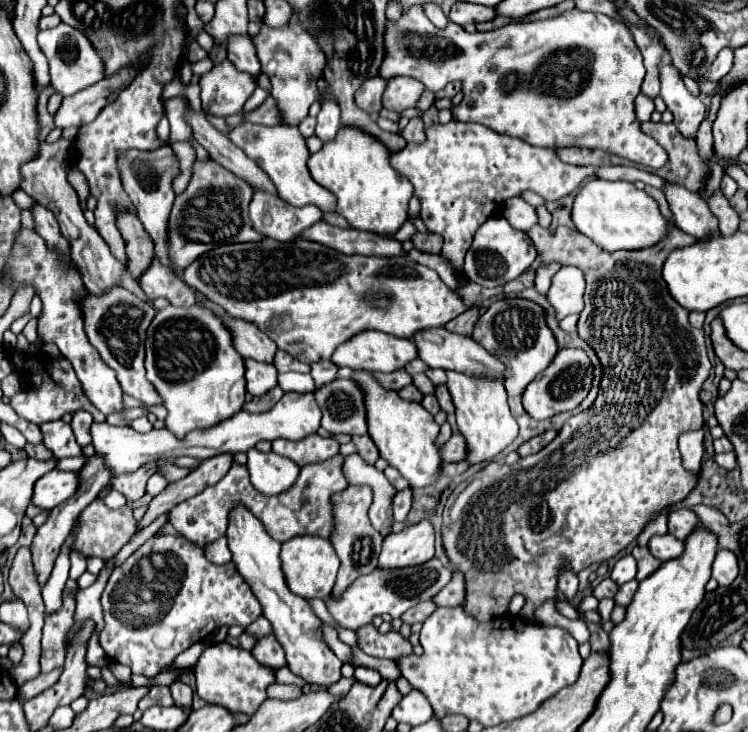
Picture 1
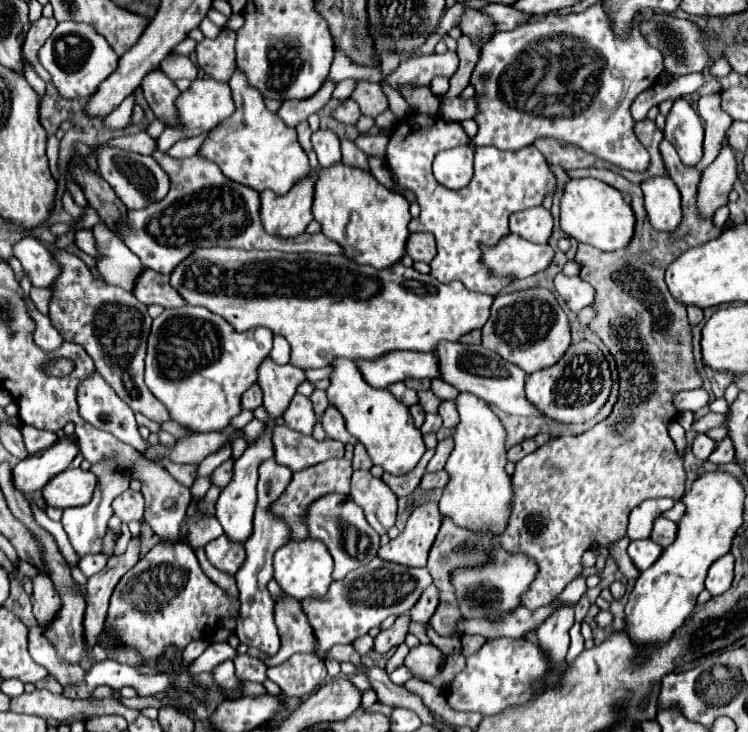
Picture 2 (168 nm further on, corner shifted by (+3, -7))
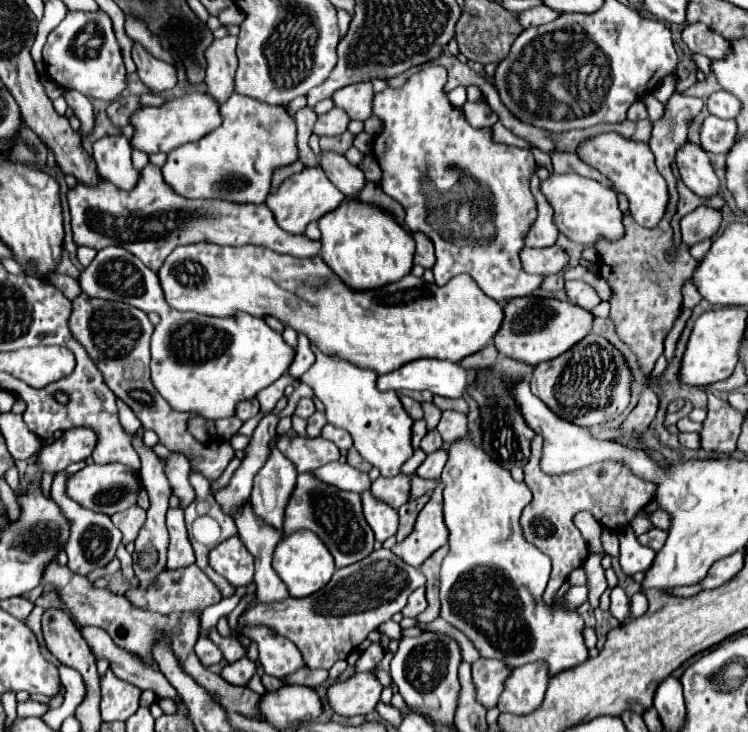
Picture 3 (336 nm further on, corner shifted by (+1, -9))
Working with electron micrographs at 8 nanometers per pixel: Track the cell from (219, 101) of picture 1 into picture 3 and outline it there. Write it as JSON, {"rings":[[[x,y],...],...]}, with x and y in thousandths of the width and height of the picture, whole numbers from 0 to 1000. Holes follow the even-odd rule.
{"rings":[[[263,124],[229,135],[215,146],[191,146],[175,160],[175,168],[180,171],[180,184],[175,190],[175,198],[202,212],[213,206],[226,209],[247,195],[266,193],[269,187],[274,187],[287,173],[295,171],[293,146],[295,143],[285,133],[279,133],[279,127],[263,127]]]}

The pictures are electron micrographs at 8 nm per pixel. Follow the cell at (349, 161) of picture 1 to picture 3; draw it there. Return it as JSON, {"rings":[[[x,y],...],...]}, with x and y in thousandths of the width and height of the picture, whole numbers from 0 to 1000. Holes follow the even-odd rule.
{"rings":[[[461,269],[453,283],[426,299],[426,313],[432,318],[429,351],[472,395],[501,395],[533,384],[552,365],[552,321],[541,318],[520,288],[507,286],[499,277],[485,277],[477,269]]]}

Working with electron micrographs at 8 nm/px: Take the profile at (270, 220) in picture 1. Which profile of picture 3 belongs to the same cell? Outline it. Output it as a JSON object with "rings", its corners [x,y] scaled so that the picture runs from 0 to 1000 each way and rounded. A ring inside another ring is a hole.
{"rings":[[[426,225],[421,228],[410,228],[402,236],[392,236],[386,239],[368,264],[357,266],[357,283],[365,288],[368,302],[376,313],[381,313],[384,318],[405,318],[410,305],[424,302],[429,294],[434,294],[437,288],[443,288],[445,283],[451,283],[459,272],[459,264],[437,245],[437,239],[432,236],[432,231]]]}

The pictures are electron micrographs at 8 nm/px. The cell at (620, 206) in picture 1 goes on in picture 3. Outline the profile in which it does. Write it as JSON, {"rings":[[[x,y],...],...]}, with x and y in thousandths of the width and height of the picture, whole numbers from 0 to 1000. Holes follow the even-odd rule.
{"rings":[[[755,236],[755,239],[734,239],[731,247],[723,247],[723,261],[742,286],[739,302],[745,313],[755,318],[763,329],[790,337],[803,327],[828,329],[836,321],[833,288],[828,286],[825,264],[820,258],[806,255],[803,250],[777,242],[771,236]]]}

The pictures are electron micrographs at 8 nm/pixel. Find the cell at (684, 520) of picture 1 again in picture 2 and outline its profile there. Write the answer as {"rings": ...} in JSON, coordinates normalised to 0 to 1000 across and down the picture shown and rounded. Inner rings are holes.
{"rings":[[[878,706],[873,714],[873,725],[870,725],[870,739],[876,739],[884,747],[892,747],[902,739],[905,731],[905,714],[889,709],[889,706]]]}

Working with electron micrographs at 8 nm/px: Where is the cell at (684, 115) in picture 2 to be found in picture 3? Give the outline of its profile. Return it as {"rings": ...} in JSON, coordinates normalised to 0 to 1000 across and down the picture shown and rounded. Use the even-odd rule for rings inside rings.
{"rings":[[[916,193],[902,214],[913,250],[937,269],[951,269],[961,261],[961,245],[951,228],[948,209],[924,193]]]}

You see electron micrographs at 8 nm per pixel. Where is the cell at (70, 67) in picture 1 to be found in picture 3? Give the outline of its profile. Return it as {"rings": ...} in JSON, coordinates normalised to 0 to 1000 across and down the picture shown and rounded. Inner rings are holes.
{"rings":[[[90,18],[90,23],[66,45],[57,64],[63,100],[84,122],[100,122],[116,133],[138,138],[154,135],[167,122],[167,89],[154,56],[148,26],[138,18]]]}

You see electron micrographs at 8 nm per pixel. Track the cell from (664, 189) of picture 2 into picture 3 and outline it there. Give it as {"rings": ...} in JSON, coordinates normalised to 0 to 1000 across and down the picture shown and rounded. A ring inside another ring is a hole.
{"rings":[[[809,182],[809,184],[782,193],[782,198],[777,198],[777,204],[771,209],[785,225],[801,231],[809,242],[814,242],[822,261],[830,261],[833,266],[838,266],[841,288],[854,307],[873,313],[884,305],[884,299],[889,296],[889,288],[892,288],[894,261],[892,261],[889,245],[884,242],[884,236],[876,228],[868,198],[833,190],[825,182]]]}

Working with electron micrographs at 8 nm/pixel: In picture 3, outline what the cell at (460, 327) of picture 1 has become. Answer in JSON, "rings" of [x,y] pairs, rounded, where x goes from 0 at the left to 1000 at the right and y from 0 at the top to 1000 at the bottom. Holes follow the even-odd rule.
{"rings":[[[654,466],[643,480],[638,480],[638,482],[632,482],[632,485],[627,485],[627,488],[622,488],[619,493],[616,493],[616,499],[622,501],[622,504],[635,504],[635,501],[654,501],[654,499],[659,499],[662,496],[662,490],[664,490],[664,477],[662,477],[662,471]]]}

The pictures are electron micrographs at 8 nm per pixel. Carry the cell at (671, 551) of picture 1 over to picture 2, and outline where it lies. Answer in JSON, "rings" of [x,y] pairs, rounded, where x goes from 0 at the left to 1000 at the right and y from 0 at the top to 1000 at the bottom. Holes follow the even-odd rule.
{"rings":[[[857,736],[857,739],[844,739],[841,745],[841,761],[846,766],[846,772],[860,780],[865,775],[870,775],[881,758],[884,758],[884,747],[878,742],[873,742],[870,736]]]}

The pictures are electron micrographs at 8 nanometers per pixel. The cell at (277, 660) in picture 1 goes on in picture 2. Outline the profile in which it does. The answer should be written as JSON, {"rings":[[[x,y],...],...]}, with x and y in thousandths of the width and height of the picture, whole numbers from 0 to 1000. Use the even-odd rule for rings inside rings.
{"rings":[[[317,895],[314,898],[314,922],[320,930],[341,930],[352,933],[357,928],[357,911],[349,900],[333,898],[333,895]]]}

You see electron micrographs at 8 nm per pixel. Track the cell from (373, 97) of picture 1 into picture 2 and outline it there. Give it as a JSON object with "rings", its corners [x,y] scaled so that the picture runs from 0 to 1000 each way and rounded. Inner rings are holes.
{"rings":[[[464,135],[459,138],[451,149],[443,152],[443,160],[453,168],[461,168],[461,171],[475,171],[477,163],[483,160],[483,152],[480,152],[480,143],[472,138],[472,135]]]}

